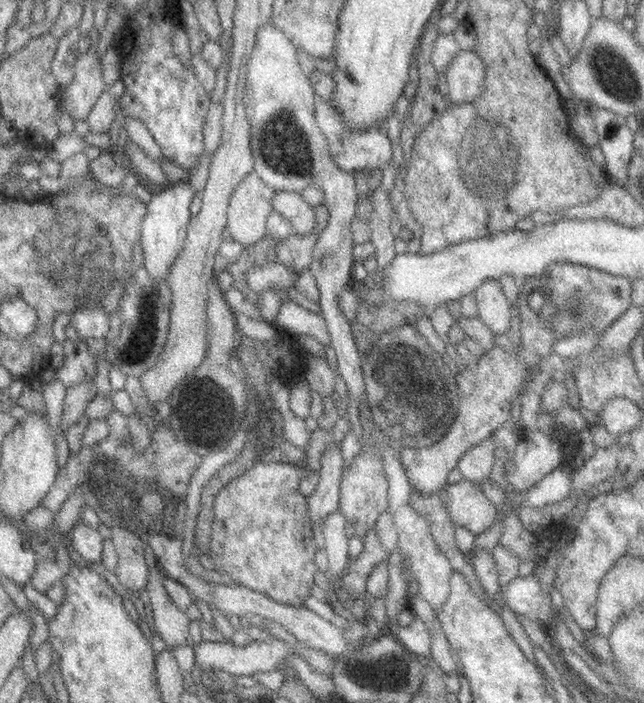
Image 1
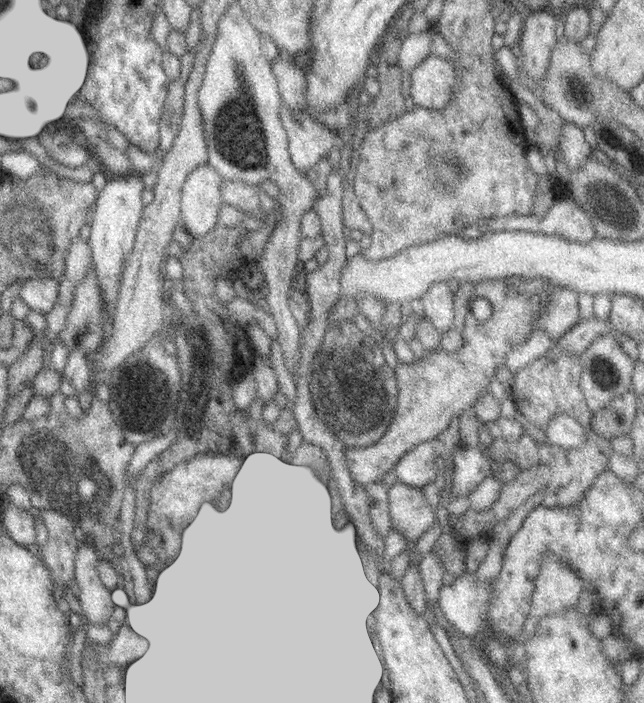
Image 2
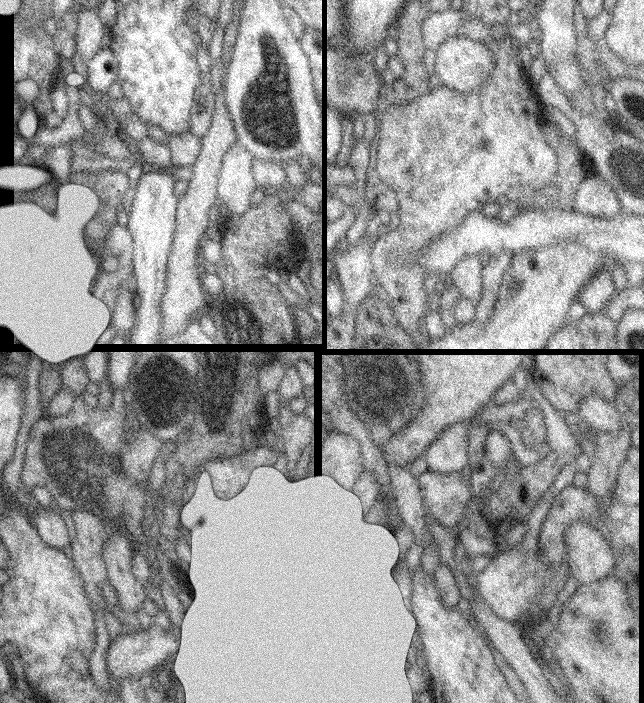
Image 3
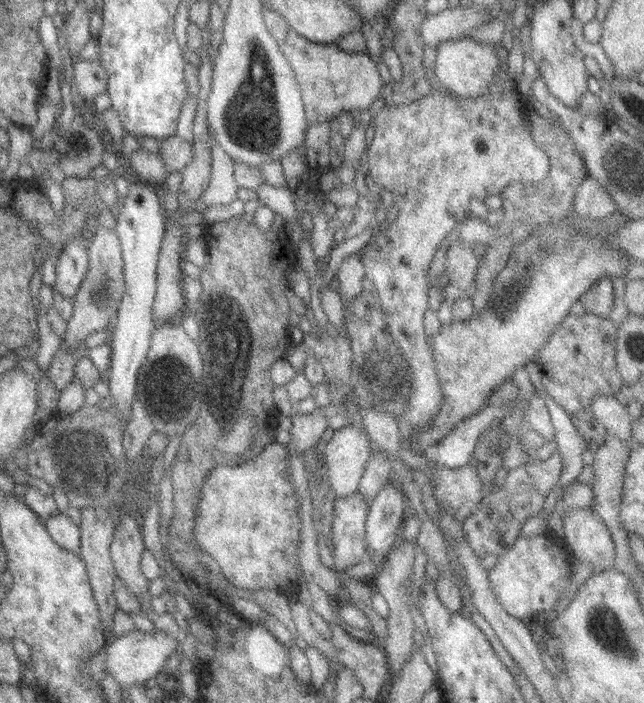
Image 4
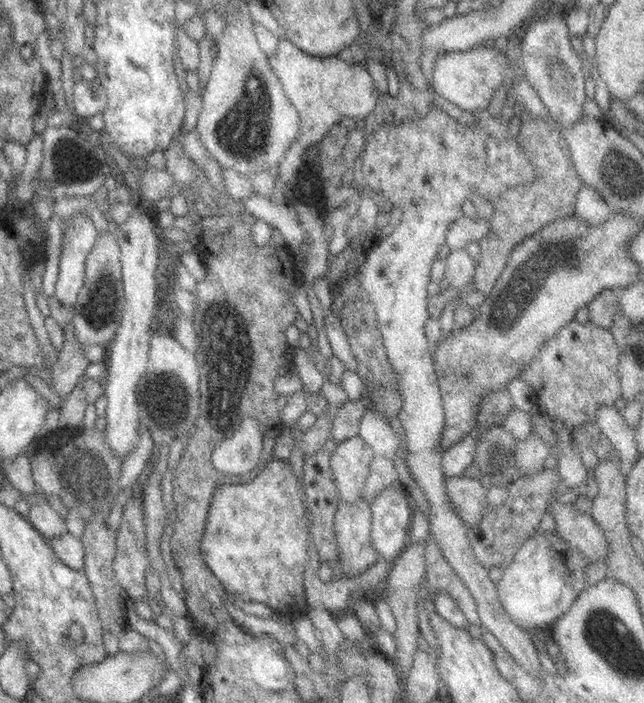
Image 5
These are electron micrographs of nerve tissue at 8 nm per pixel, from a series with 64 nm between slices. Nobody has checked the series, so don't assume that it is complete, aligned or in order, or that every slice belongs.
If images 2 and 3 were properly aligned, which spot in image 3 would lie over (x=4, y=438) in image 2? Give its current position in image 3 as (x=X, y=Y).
(x=30, y=440)

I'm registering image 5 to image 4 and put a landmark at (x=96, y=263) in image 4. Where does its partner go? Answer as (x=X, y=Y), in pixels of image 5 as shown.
(x=95, y=280)

